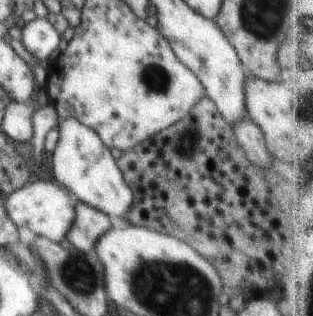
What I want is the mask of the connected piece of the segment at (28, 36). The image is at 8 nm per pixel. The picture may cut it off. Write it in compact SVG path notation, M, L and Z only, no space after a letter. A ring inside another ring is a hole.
M36 17L20 29L23 46L41 64L45 64L46 57L60 46L60 34L46 19Z

